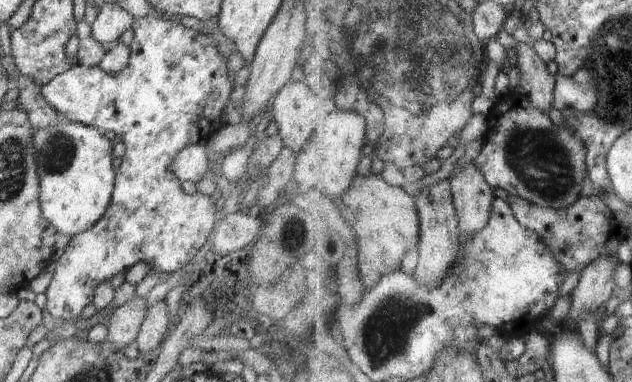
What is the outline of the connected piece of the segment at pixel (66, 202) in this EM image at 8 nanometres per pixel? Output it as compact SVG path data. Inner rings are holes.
M62 118L50 126L33 129L33 145L40 187L39 203L44 218L58 233L69 237L88 230L104 216L112 196L116 178L112 168L113 144L101 130Z

